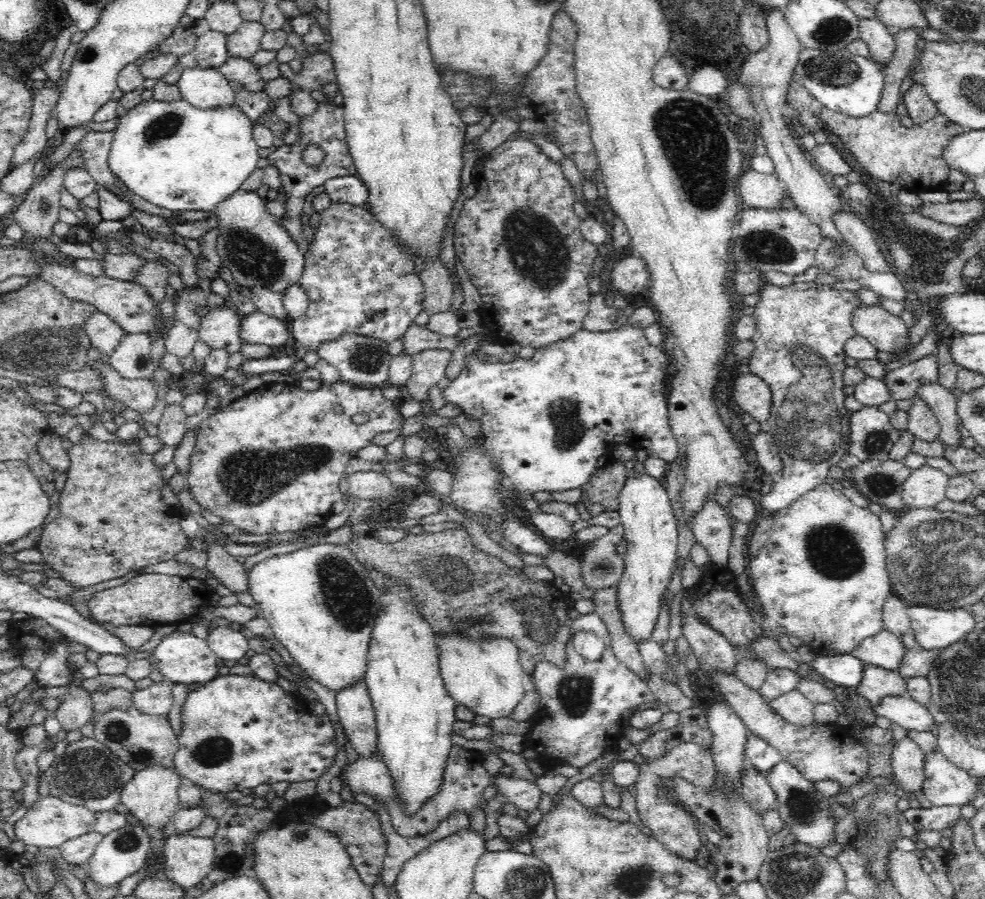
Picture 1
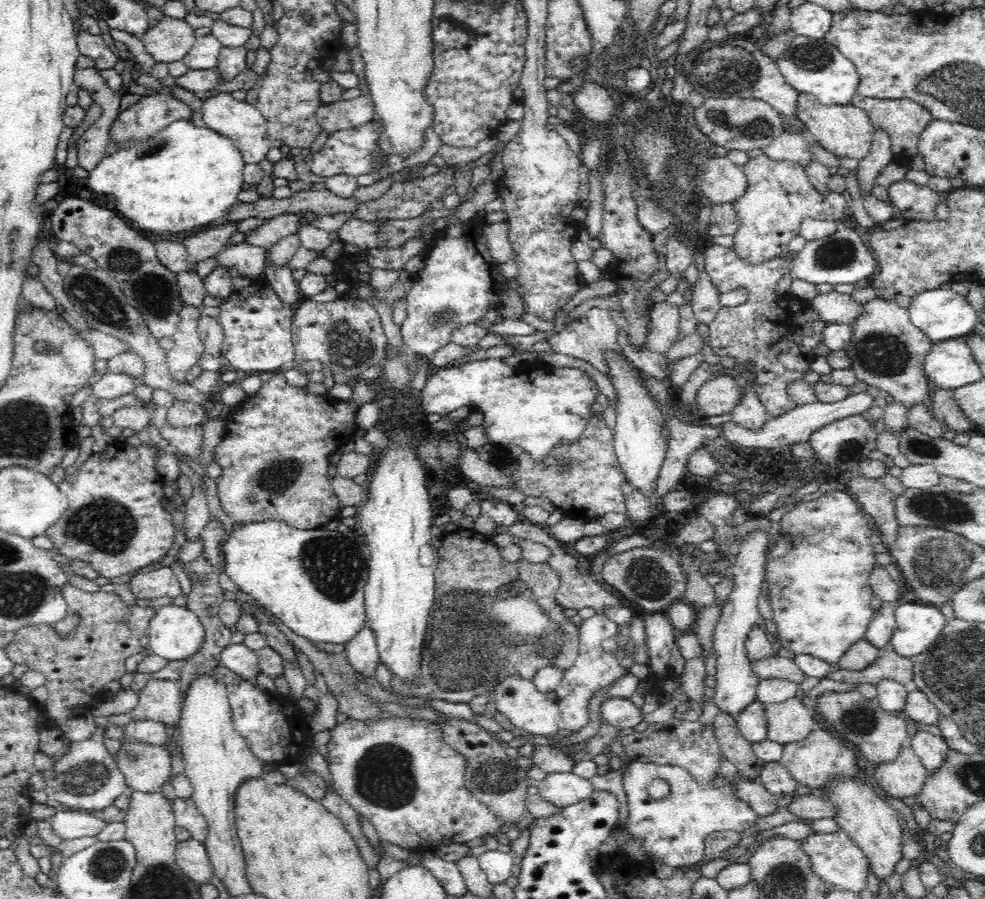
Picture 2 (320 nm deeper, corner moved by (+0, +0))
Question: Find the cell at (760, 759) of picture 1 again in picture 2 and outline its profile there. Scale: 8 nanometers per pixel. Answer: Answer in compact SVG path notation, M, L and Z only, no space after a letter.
M758 699L748 706L735 718L739 732L751 743L760 743L768 739L768 719L766 709Z

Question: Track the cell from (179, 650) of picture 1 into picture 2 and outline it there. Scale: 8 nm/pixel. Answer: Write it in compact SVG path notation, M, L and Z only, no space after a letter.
M173 604L156 610L146 634L149 648L167 662L192 658L205 640L198 616L186 606Z

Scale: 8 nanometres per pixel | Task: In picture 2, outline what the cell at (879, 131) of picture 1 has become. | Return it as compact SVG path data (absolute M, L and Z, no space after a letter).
M801 92L798 95L798 106L796 111L797 117L801 120L801 124L805 127L806 135L813 140L816 144L819 143L820 147L837 157L848 156L848 158L856 158L861 161L870 154L871 145L873 142L873 136L875 130L870 120L869 113L863 108L858 108L853 104L842 106L832 105L827 107L826 105L819 103L818 99L814 98L814 95Z

